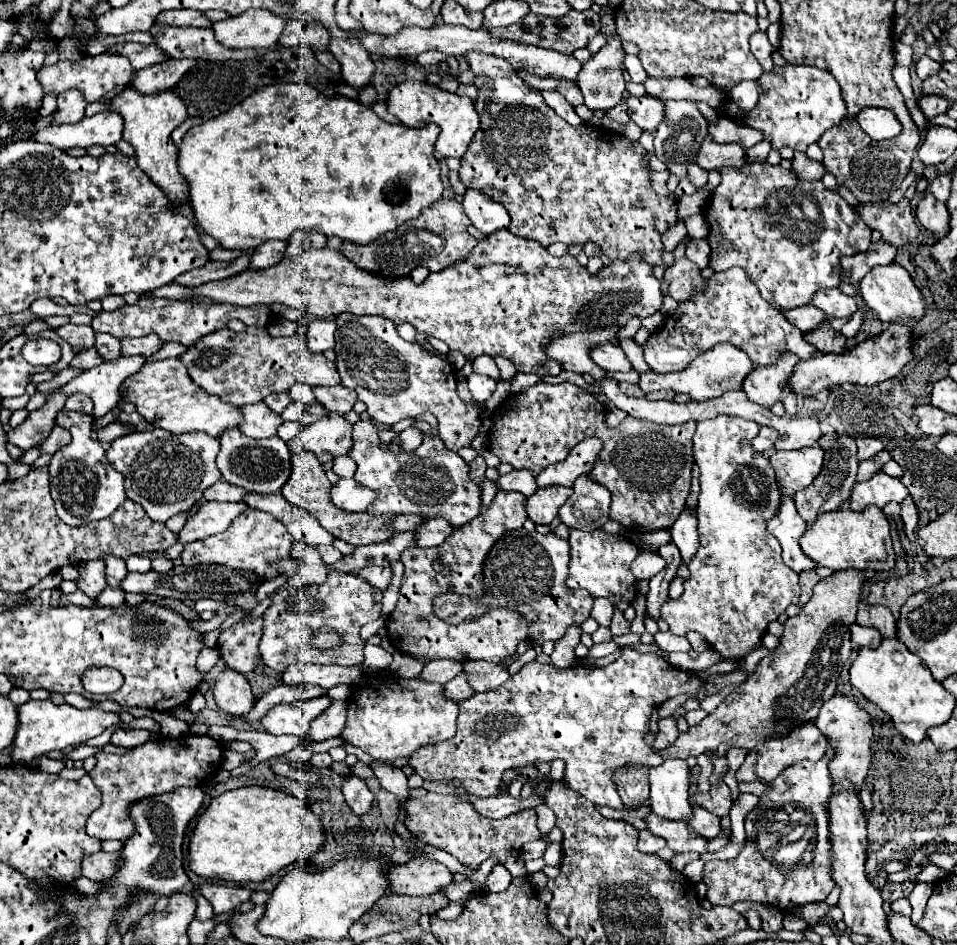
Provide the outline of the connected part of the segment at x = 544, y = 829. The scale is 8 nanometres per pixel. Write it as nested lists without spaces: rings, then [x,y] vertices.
[[[536,808],[536,812],[538,812],[538,830],[542,832],[542,834],[548,834],[552,828],[554,828],[554,814],[550,812],[550,808]]]

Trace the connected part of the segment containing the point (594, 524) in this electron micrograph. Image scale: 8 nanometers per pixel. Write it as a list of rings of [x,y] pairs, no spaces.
[[[588,474],[578,476],[572,486],[572,496],[560,506],[560,518],[568,528],[588,530],[600,528],[608,520],[610,490]]]

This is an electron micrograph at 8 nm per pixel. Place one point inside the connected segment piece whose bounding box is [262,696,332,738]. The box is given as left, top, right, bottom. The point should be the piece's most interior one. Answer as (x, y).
(295, 719)

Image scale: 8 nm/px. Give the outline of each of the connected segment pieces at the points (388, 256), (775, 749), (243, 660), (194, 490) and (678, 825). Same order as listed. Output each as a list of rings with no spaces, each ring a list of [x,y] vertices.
[[[438,200],[426,210],[422,210],[420,218],[410,220],[408,224],[402,224],[396,232],[382,236],[376,240],[376,244],[370,246],[358,246],[352,242],[344,242],[340,252],[354,260],[358,268],[364,268],[368,272],[376,272],[380,276],[406,276],[416,266],[428,266],[430,272],[438,272],[442,268],[448,268],[456,264],[458,260],[464,260],[468,252],[478,244],[478,240],[468,234],[468,216],[462,210],[462,204],[452,200]]]
[[[804,724],[804,726],[796,728],[796,730],[792,730],[792,734],[786,740],[768,740],[760,748],[754,748],[750,752],[750,756],[746,756],[744,764],[740,766],[740,776],[736,776],[736,780],[738,782],[752,782],[756,778],[772,780],[774,776],[778,776],[778,772],[782,772],[794,760],[802,760],[802,758],[818,760],[826,752],[826,746],[828,746],[826,738],[816,726],[814,724]]]
[[[262,618],[238,622],[230,630],[224,630],[218,638],[218,650],[222,658],[236,672],[252,672],[258,662],[258,642],[262,636]]]
[[[154,428],[116,438],[106,452],[110,464],[124,474],[126,496],[140,504],[154,522],[166,522],[172,516],[190,510],[202,498],[202,492],[222,478],[216,466],[218,450],[218,440],[204,436],[202,432],[176,436]]]
[[[654,812],[646,818],[648,820],[648,830],[656,836],[662,836],[668,842],[668,848],[674,852],[706,852],[708,840],[694,830],[690,830],[688,822],[670,822]]]

